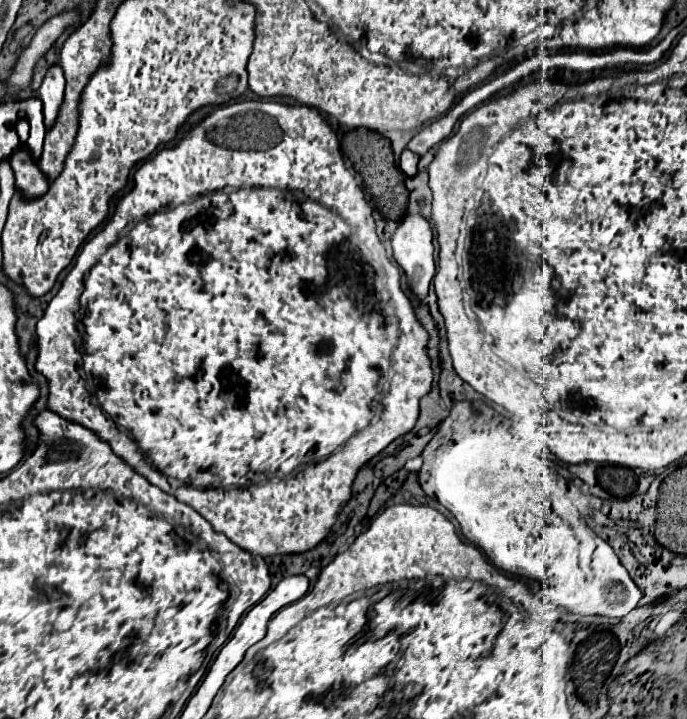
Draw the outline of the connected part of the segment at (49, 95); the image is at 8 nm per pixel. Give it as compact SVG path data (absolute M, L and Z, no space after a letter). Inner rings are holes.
M53 64L47 68L45 78L39 88L39 96L43 100L43 114L45 114L45 126L49 128L57 116L59 104L63 100L63 90L65 90L65 76L59 64Z

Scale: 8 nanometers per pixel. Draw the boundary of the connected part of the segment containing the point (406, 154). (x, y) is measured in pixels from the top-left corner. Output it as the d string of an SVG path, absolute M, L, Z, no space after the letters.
M403 150L401 154L401 170L407 174L407 176L415 176L417 172L417 162L419 162L419 156L413 154L411 150Z

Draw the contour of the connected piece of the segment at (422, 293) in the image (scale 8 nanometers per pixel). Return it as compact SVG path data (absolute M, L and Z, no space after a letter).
M407 216L393 240L393 256L397 264L405 270L407 284L419 302L425 302L427 290L435 278L433 262L433 232L423 216Z

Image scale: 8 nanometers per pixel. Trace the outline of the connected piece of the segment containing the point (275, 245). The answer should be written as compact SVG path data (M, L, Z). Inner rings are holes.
M249 100L249 102L237 102L237 104L229 104L229 106L223 106L223 108L217 108L217 110L215 110L215 112L213 112L213 114L211 114L211 116L209 116L209 118L205 118L205 120L203 120L203 122L201 122L201 124L199 124L199 126L195 126L195 128L193 128L193 130L191 130L191 132L189 132L189 136L187 136L187 138L183 138L183 140L181 140L181 142L179 142L179 146L175 146L175 148L173 148L173 150L171 150L171 148L169 148L169 150L161 150L161 152L159 152L159 154L157 154L157 156L155 156L155 158L151 158L151 160L147 160L147 162L145 162L145 164L143 164L143 166L141 166L141 168L139 168L139 170L137 170L137 174L135 174L135 188L133 188L133 190L131 190L131 192L129 192L129 194L125 194L125 196L123 196L123 198L121 198L121 200L119 200L119 204L117 204L117 210L115 210L115 216L113 216L113 218L111 218L111 222L109 222L109 224L107 224L107 226L105 226L105 228L103 228L103 232L99 232L99 234L97 234L97 236L95 236L95 238L93 238L93 240L91 240L91 242L87 242L87 244L85 244L85 248L83 248L83 252L81 252L81 254L79 254L79 258L77 258L77 264L75 264L75 266L73 266L73 270L71 270L71 272L69 272L69 274L67 274L67 278L65 278L65 282L63 282L63 286L61 286L61 290L59 290L59 292L57 292L57 294L55 294L55 298L53 298L53 300L51 300L51 302L49 302L49 306L47 306L47 310L45 310L45 314L43 314L43 318L41 318L41 320L39 320L39 322L37 322L37 336L39 336L39 356L37 356L37 364L35 364L35 368L37 368L37 370L39 370L39 372L41 372L41 374L43 374L43 376L45 376L45 378L47 378L47 380L49 380L49 408L51 408L51 410L55 410L55 412L57 412L57 414L61 414L61 416L63 416L63 418L69 418L69 420L77 420L77 422L81 422L81 424L83 424L83 426L87 426L87 428L93 428L93 430L97 430L97 432L99 432L99 434L101 434L101 438L105 438L105 440L107 440L107 442L109 442L109 444L111 444L111 448L113 448L113 452L115 452L115 454L117 454L117 456L121 456L121 458L123 458L123 460L129 460L129 462L131 462L131 466L133 466L133 468L135 468L135 470L137 470L137 472L139 472L139 474L143 474L143 476L145 476L145 478L147 478L147 480L149 480L149 482L151 482L151 484L155 484L155 486L159 486L159 488L161 488L161 490L163 490L163 492L167 492L167 494L173 494L173 496L175 496L175 498L177 498L177 500L181 500L181 502L185 502L185 504L189 504L189 506L191 506L191 508L195 508L195 510L197 510L197 512L199 512L199 514L201 514L201 516L203 516L203 518L205 518L205 520L209 520L209 522L211 522L211 526L213 526L213 528L215 528L215 530L217 530L217 532L223 532L223 534L225 534L225 536L227 536L227 538L231 538L231 542L235 542L235 544L237 544L237 546L241 546L241 548L245 548L245 550L249 550L249 552L251 552L251 554L259 554L259 556L263 556L263 558L265 558L265 556L275 556L275 554L289 554L289 552L305 552L305 550L309 550L309 548L313 548L313 546L315 546L315 544L317 544L317 542L321 542L321 540L323 540L323 538L325 538L325 536L327 536L327 532L329 532L329 528L331 528L331 526L333 526L333 522L335 522L335 516L337 516L337 512L339 512L339 508L341 508L341 506L343 506L343 504L345 504L345 502L347 502L347 500L349 500L349 496L351 496L351 482L353 482L353 478L355 478L355 474L357 474L357 470L359 470L359 468L361 468L361 464L365 464L365 462L367 462L367 460L369 460L369 458L373 458L373 456L375 456L375 454L377 454L377 452L381 452L381 450L383 450L383 448L385 448L385 446L387 446L387 444L391 444L391 442L393 442L393 440L395 440L395 438L397 438L397 436L401 436L401 434L405 434L405 432L407 432L407 430L411 430L411 428L413 428L413 426L415 426L415 422L417 422L417 416L419 416L419 412L420 412L420 399L421 399L421 398L422 398L422 397L423 397L423 396L424 396L424 395L426 395L426 394L427 394L427 393L428 393L428 392L429 392L429 391L430 391L430 390L431 390L431 386L432 386L432 382L433 382L433 374L431 374L431 368L429 368L429 358L427 358L427 354L425 354L425 346L427 346L427 332L425 332L425 328L423 328L423 326L421 326L421 324L419 324L419 322L417 322L417 318L415 318L415 310L413 310L413 306L411 306L411 300L409 300L409 298L407 298L407 296L405 296L405 292L403 292L403 290L401 290L401 283L400 283L400 280L399 280L399 277L400 277L400 274L399 274L399 267L398 267L398 266L397 266L397 265L396 265L396 264L393 264L393 263L394 263L394 262L392 262L392 261L391 261L391 260L389 260L389 258L388 258L388 257L387 257L387 254L386 254L386 252L385 252L385 249L384 249L384 247L383 247L383 245L382 245L382 242L381 242L381 241L380 241L380 239L379 239L379 237L378 237L378 235L377 235L377 233L376 233L376 226L375 226L375 220L374 220L374 218L373 218L373 215L372 215L372 208L369 208L369 206L367 206L367 202L365 202L365 195L364 195L364 192L363 192L363 187L362 187L362 185L361 185L361 184L360 184L360 183L359 183L359 180L356 180L356 177L355 177L355 174L354 174L354 173L351 173L351 172L350 172L350 171L349 171L349 170L348 170L348 169L347 169L347 168L346 168L346 167L345 167L345 162L343 162L343 158L341 158L341 152L339 152L339 142L337 142L337 136L335 136L335 132L333 132L333 130L331 130L331 126L329 126L329 124L327 124L327 122L325 122L325 120L323 120L323 118L321 118L321 116L319 116L319 112L317 112L317 110L311 110L311 108L307 108L307 106L287 106L287 104L279 104L279 102L255 102L255 100ZM231 186L233 186L233 188L243 188L243 186L265 186L265 188L243 188L243 190L233 190L233 188L231 188ZM77 312L79 312L79 314L81 314L81 316L79 316L79 330L81 330L81 334L83 334L83 364L81 364L81 366L83 366L83 372L85 372L85 374L83 374L83 378L85 378L85 380L87 380L87 388L89 388L89 392L91 392L91 394L93 394L93 398L95 398L95 402L97 402L97 404L99 404L99 406L97 406L97 404L95 404L95 402L93 402L93 398L91 398L91 396L89 396L89 392L87 392L87 390L85 390L85 380L83 380L83 378L81 378L81 372L79 372L79 364L77 364L77 342L75 342L75 338L73 338L73 336L75 336L75 334L79 334L79 330L77 330ZM261 388L277 388L277 392L285 392L285 390L287 390L287 392L293 392L293 400L277 400L277 398L279 398L279 396L277 396L277 394L275 394L275 392L267 392L267 396L265 396L265 390L263 390L263 398L261 398ZM379 400L381 400L381 404L383 404L383 410L381 410L381 416L379 416L379 420L375 420L375 422L371 422L371 418L373 418L373 410L375 410L375 404L377 404L377 402L379 402ZM287 474L291 474L291 476L289 476L289 478L281 478L281 480L269 480L269 478L273 478L273 476L287 476ZM165 476L169 476L169 478L179 478L179 480L183 480L183 482L185 482L185 484L191 484L191 486L177 486L177 488L175 488L175 486L171 486L171 484L169 484L169 478L165 478Z

